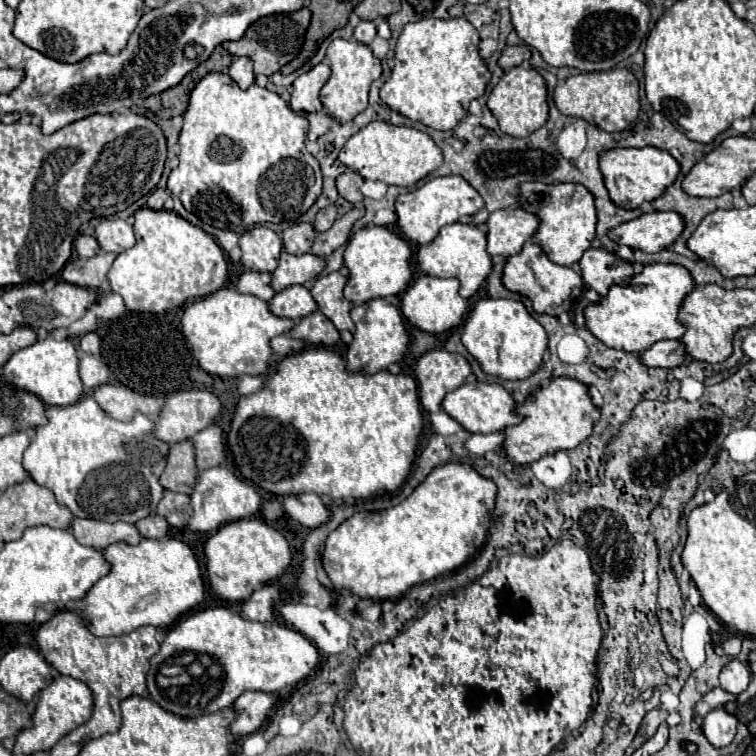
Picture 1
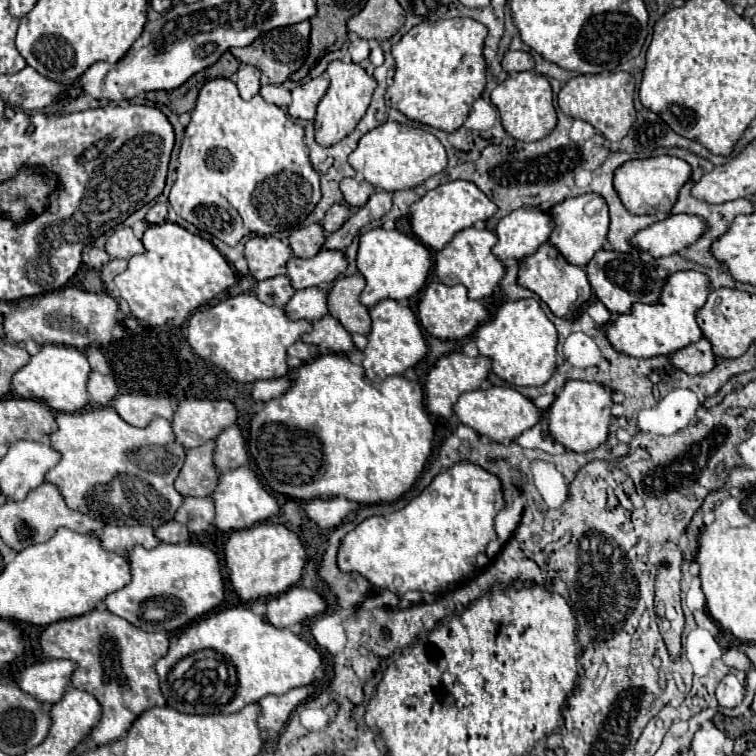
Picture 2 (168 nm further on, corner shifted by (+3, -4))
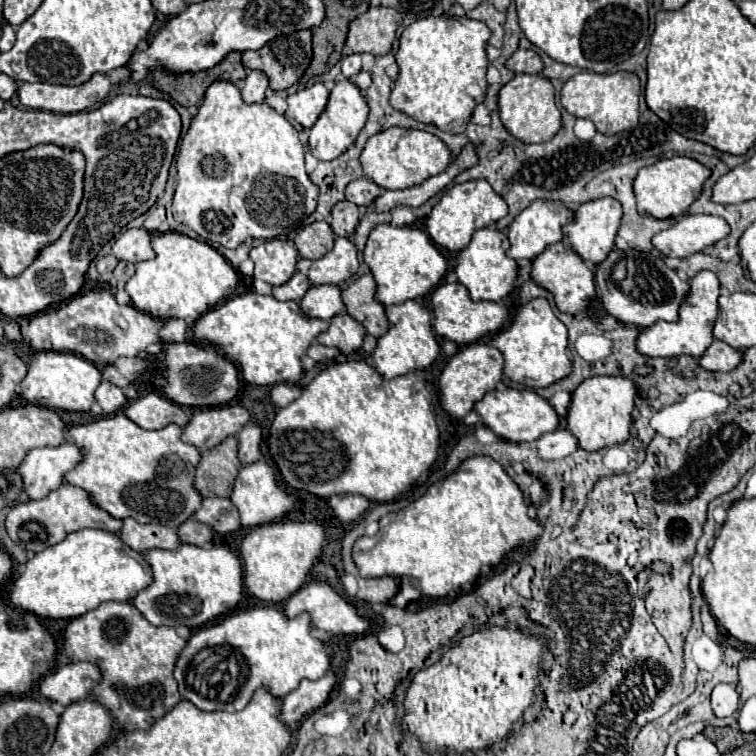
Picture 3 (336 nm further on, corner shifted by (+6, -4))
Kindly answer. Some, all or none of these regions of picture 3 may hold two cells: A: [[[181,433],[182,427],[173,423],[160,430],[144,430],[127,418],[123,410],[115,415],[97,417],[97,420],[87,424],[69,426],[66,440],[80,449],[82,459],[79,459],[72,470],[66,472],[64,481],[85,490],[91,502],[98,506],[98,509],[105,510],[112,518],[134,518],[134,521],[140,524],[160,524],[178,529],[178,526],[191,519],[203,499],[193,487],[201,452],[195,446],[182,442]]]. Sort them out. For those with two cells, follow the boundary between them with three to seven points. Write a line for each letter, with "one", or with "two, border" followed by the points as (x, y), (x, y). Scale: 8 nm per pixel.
A: one

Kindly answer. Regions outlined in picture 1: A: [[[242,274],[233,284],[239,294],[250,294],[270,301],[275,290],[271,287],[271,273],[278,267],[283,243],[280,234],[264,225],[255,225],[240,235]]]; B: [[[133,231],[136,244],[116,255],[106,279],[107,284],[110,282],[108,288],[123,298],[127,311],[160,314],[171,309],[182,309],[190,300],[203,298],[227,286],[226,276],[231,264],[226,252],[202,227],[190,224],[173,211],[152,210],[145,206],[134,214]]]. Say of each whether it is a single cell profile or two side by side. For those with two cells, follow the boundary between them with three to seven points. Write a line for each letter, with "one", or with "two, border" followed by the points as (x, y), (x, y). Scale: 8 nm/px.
A: two, border (242, 268), (256, 271), (270, 273)
B: one

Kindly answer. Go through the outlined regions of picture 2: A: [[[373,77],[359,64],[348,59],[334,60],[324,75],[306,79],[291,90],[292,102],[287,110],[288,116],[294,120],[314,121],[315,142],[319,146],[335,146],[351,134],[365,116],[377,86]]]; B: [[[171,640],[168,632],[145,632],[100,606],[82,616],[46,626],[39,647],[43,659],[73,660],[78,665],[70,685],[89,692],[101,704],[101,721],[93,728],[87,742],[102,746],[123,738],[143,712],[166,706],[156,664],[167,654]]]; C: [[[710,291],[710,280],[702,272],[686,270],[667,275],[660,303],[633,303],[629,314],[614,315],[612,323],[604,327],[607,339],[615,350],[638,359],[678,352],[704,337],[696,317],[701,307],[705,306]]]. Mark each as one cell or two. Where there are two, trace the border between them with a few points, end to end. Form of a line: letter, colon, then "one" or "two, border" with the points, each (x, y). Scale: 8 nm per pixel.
A: two, border (325, 73), (329, 83), (316, 105), (314, 120)
B: one
C: one

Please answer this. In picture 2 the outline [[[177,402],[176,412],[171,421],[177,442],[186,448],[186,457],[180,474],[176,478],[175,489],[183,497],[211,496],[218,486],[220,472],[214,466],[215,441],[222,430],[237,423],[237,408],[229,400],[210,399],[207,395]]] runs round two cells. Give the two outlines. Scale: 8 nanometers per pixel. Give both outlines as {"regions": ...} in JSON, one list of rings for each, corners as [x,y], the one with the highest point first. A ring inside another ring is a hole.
{"regions":[[[[207,395],[177,402],[171,421],[177,442],[186,449],[216,441],[222,430],[237,423],[237,408],[229,400],[210,399]]],[[[210,440],[197,448],[186,449],[186,457],[175,489],[183,497],[211,496],[218,486],[220,472],[214,466],[215,441]]]]}

